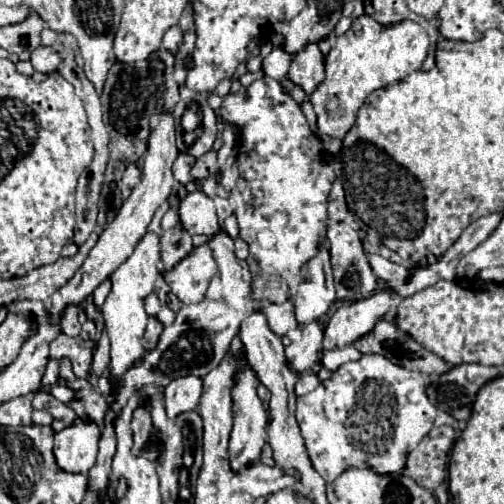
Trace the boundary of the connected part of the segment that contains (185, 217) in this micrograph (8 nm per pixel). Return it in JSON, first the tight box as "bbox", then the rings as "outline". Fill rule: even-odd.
{"bbox":[179,191,221,237],"outline":[[[201,191],[189,193],[179,205],[181,225],[189,235],[207,235],[213,237],[221,231],[219,219],[215,215],[213,197],[203,195]]]}

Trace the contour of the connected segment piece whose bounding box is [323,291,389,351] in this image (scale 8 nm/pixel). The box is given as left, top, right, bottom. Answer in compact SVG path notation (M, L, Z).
M375 291L375 295L359 303L341 303L327 319L327 335L323 339L323 349L347 347L355 339L367 335L371 327L387 313L389 291Z

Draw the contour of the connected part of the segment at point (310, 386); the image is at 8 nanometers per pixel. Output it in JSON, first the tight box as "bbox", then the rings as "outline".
{"bbox":[297,371,321,397],"outline":[[[305,371],[305,373],[303,373],[303,379],[301,379],[299,385],[297,385],[299,397],[303,397],[303,395],[315,391],[315,389],[319,387],[319,383],[321,383],[321,381],[319,381],[319,377],[317,377],[313,371]]]}

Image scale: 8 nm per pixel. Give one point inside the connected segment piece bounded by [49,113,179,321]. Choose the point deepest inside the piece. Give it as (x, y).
(115, 245)

